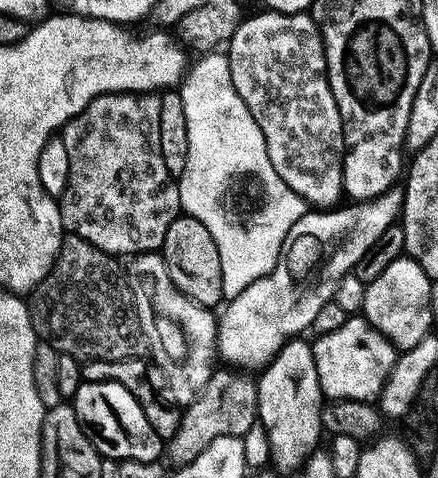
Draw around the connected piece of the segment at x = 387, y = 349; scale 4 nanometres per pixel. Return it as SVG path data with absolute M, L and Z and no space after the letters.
M348 315L347 321L337 330L333 330L335 348L323 356L323 344L319 345L319 364L317 378L321 376L343 376L343 384L339 388L347 388L347 400L374 401L381 394L389 374L397 359L397 349L389 338L382 336L379 331L362 315Z

